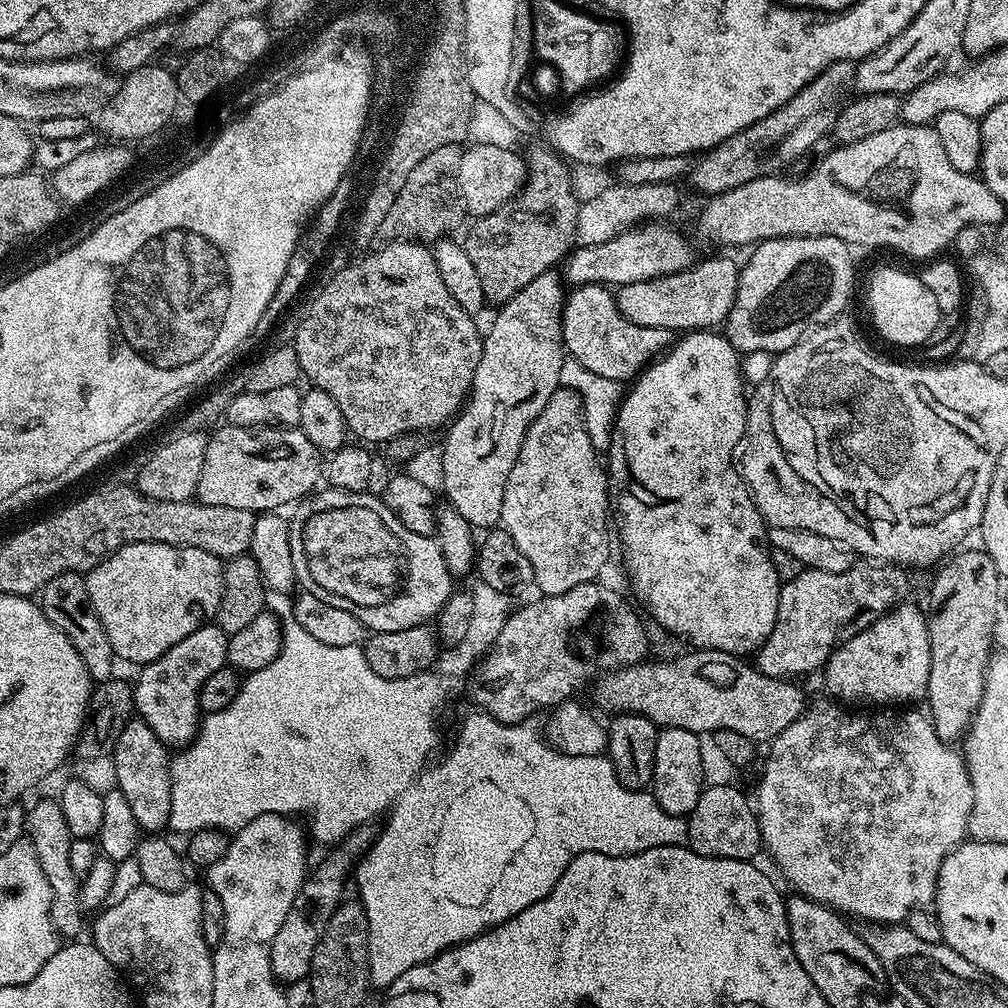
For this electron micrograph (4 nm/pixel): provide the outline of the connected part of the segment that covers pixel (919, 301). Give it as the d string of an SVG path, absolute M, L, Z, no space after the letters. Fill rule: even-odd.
M880 268L872 276L872 281L868 284L868 308L872 311L872 324L880 331L880 336L884 340L889 340L892 344L901 344L904 348L912 348L923 345L933 339L936 327L942 323L942 317L938 310L938 302L934 302L934 294L926 290L926 286L921 282L919 275L903 272L900 268Z

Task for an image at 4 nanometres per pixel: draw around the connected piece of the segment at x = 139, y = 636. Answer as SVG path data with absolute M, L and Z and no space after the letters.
M130 543L105 556L103 562L85 575L85 580L90 605L117 659L135 666L149 664L186 638L186 635L211 621L217 612L223 590L224 567L221 557L209 554L206 550L175 547L168 543Z

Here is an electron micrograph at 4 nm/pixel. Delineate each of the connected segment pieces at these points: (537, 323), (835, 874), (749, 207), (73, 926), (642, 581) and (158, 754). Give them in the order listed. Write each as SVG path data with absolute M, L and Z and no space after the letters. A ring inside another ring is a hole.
M555 271L538 274L530 286L522 286L514 298L499 305L497 312L500 313L493 318L488 332L486 328L483 333L482 358L478 362L478 370L474 370L472 391L465 399L462 411L447 425L448 437L444 440L444 453L440 456L440 472L444 475L447 503L473 529L491 530L500 524L506 482L510 478L510 470L514 470L522 438L526 438L526 430L534 418L542 414L542 406L546 406L546 402L550 402L552 395L561 388L560 375L566 353L560 319L564 313L565 299L565 285Z
M825 698L826 700L811 701L810 707L798 717L794 722L790 722L790 726L786 726L786 730L782 730L782 734L778 734L776 739L771 741L768 752L768 761L764 764L764 773L760 776L760 785L756 788L756 796L754 795L754 807L756 810L756 818L760 821L760 839L766 852L772 855L774 863L780 867L780 872L793 884L795 891L799 895L816 900L820 904L826 904L829 908L841 913L847 914L849 917L861 916L864 922L871 922L876 926L900 926L907 921L908 915L912 909L921 906L928 906L935 901L936 898L936 883L938 882L938 874L942 870L942 862L948 857L950 852L953 852L959 844L963 844L968 836L968 819L970 818L970 810L974 806L974 790L972 783L968 777L968 765L964 763L964 757L959 751L956 752L951 743L946 742L942 738L938 738L935 726L932 725L931 719L923 711L906 712L910 710L878 710L882 712L847 712L847 707L841 706L835 699Z
M897 122L878 134L870 134L870 138L862 138L862 142L833 149L797 180L783 180L783 175L773 174L707 197L703 201L704 209L696 216L697 234L708 244L729 244L732 248L739 244L755 246L762 240L783 236L829 236L849 246L893 248L924 262L943 253L940 251L951 245L962 226L1005 223L1004 203L984 185L979 175L950 166L950 158L946 158L946 150L942 150L942 138L938 138L935 127Z
M55 799L40 800L32 809L30 807L27 809L26 839L34 846L38 866L42 870L42 874L46 874L46 882L50 882L52 901L48 917L57 936L61 938L79 937L76 935L79 934L80 927L84 924L85 916L80 902L82 880L70 866L70 846L74 838L70 834L70 830L66 830L66 818L62 818L62 810Z
M697 330L681 335L667 352L653 360L631 381L629 388L632 389L623 393L620 409L616 412L616 421L612 427L612 441L606 453L606 471L614 532L615 535L616 532L620 535L620 548L624 551L624 564L628 567L628 580L632 583L633 594L636 595L635 603L645 613L648 611L666 631L689 640L693 649L709 648L744 658L762 647L774 630L774 622L778 618L782 576L776 573L776 564L772 561L773 553L766 543L766 521L756 509L748 485L745 484L739 467L734 463L734 457L744 438L744 427L748 424L748 400L743 396L744 380L740 377L740 360L741 353L736 351L727 335L719 331Z
M139 718L121 725L115 740L114 753L111 753L110 759L116 770L116 787L125 795L143 833L158 834L165 831L169 822L172 789L171 759L167 745Z

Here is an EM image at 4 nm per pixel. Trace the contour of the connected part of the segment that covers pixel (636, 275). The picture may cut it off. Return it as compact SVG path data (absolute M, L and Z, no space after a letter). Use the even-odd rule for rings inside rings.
M648 222L643 226L618 234L618 238L610 238L610 242L602 242L585 248L577 247L563 261L563 279L572 286L582 284L619 286L630 282L646 282L650 278L674 274L684 268L692 267L694 257L692 257L692 248L688 245L687 238L682 233L667 228L664 224L667 223Z

